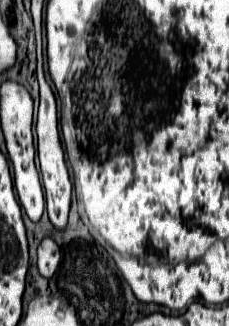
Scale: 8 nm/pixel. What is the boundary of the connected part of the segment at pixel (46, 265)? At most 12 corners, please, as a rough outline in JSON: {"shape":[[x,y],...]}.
{"shape":[[58,244],[38,246],[38,270],[52,278],[60,264]]}

